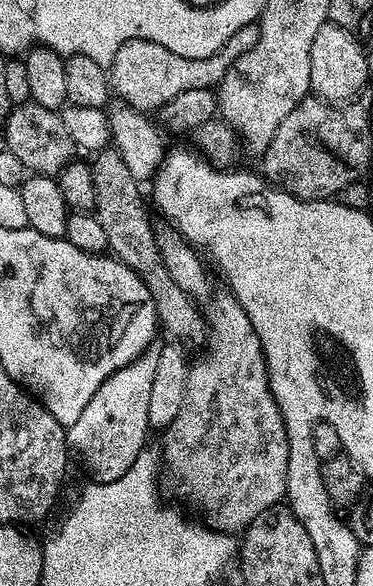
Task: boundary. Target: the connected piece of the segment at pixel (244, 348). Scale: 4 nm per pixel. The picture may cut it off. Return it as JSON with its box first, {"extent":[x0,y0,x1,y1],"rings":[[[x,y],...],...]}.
{"extent":[161,291,292,535],"rings":[[[223,291],[220,297],[214,297],[212,296],[210,298],[210,301],[212,300],[211,306],[205,309],[211,350],[204,357],[199,357],[196,361],[194,358],[190,362],[189,379],[187,380],[187,390],[185,391],[185,403],[181,403],[181,411],[177,415],[177,419],[173,419],[173,423],[167,426],[165,432],[162,434],[162,437],[164,437],[163,445],[161,444],[161,465],[165,470],[166,488],[168,485],[181,500],[188,501],[200,513],[198,516],[201,518],[202,524],[206,525],[209,529],[216,529],[218,533],[239,535],[250,527],[253,519],[257,519],[257,515],[276,508],[286,498],[289,451],[292,445],[287,441],[287,432],[285,431],[285,423],[279,410],[279,404],[275,402],[271,394],[269,379],[267,378],[267,364],[265,363],[265,355],[261,347],[261,339],[257,339],[257,331],[253,327],[253,323],[249,323],[249,315],[245,315],[241,303],[235,297],[232,297],[230,292]]]}

